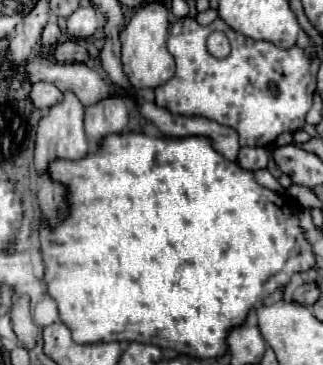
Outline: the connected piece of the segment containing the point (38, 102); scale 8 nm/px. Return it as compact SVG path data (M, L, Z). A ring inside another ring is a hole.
M35 83L31 87L31 103L37 109L49 109L51 105L59 103L63 99L63 93L53 83Z

